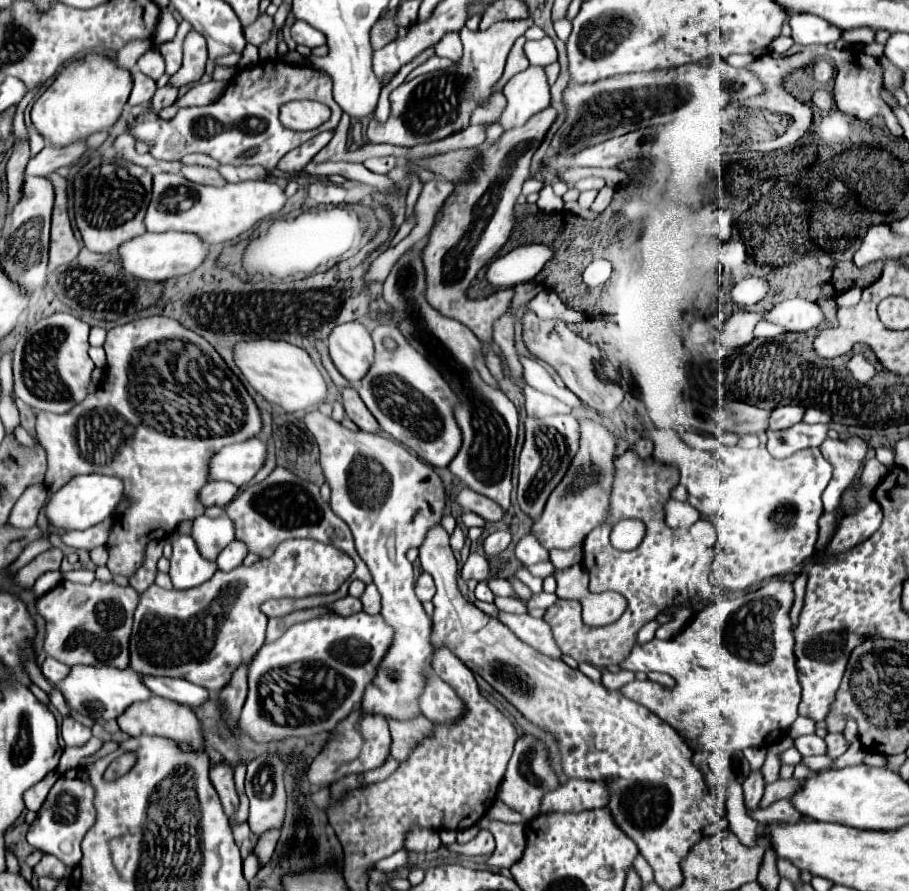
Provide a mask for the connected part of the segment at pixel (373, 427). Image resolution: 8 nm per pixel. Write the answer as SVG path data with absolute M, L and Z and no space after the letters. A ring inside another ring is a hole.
M345 386L345 388L341 388L341 396L343 396L343 408L345 408L347 418L351 418L365 432L373 432L373 434L381 432L377 420L371 416L367 406L361 402L357 390Z

